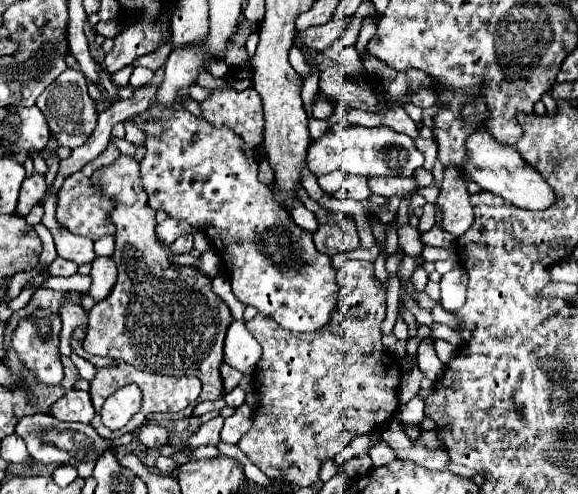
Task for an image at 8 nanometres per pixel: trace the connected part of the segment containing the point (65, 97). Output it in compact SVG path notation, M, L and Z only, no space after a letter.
M67 68L63 74L59 74L59 78L51 86L45 88L45 92L37 98L37 108L47 118L51 136L59 142L59 146L67 146L67 148L81 146L97 126L95 102L87 94L87 80L83 72L73 68Z

